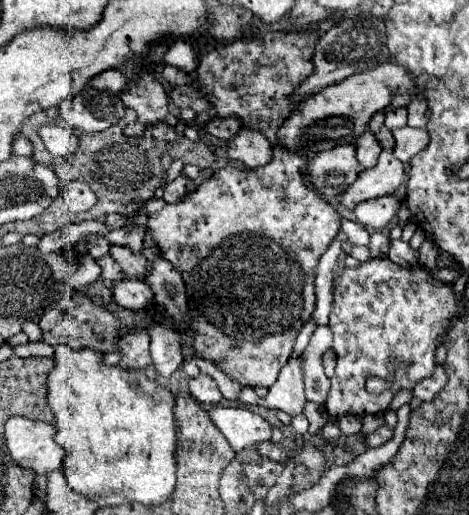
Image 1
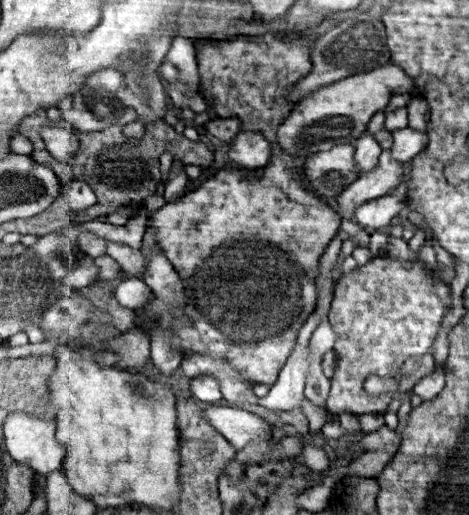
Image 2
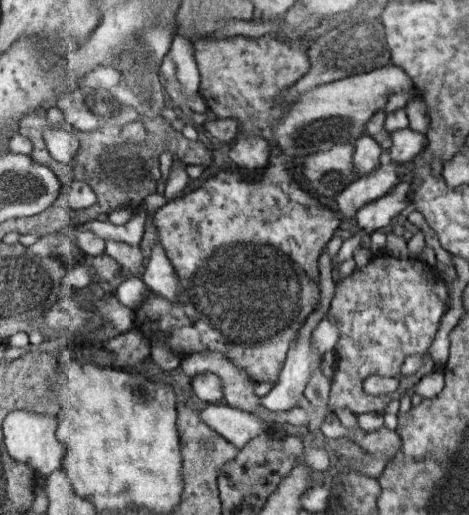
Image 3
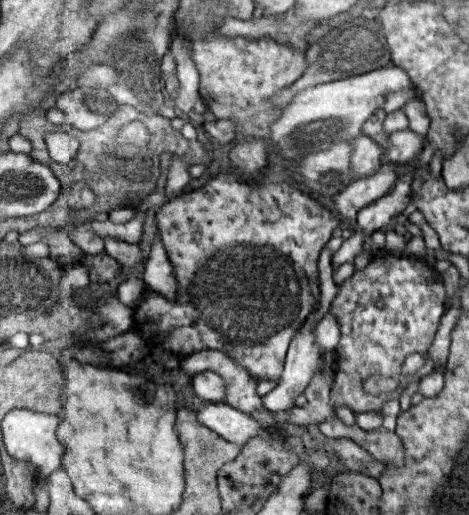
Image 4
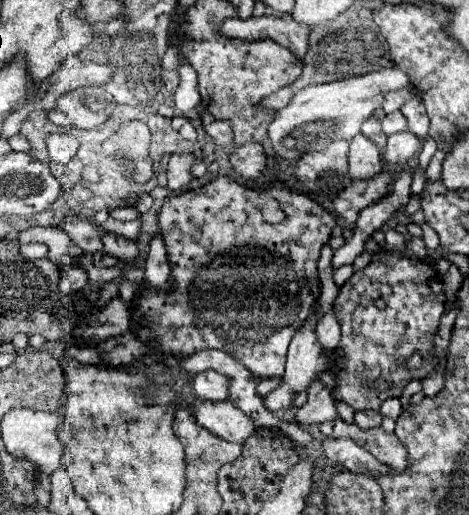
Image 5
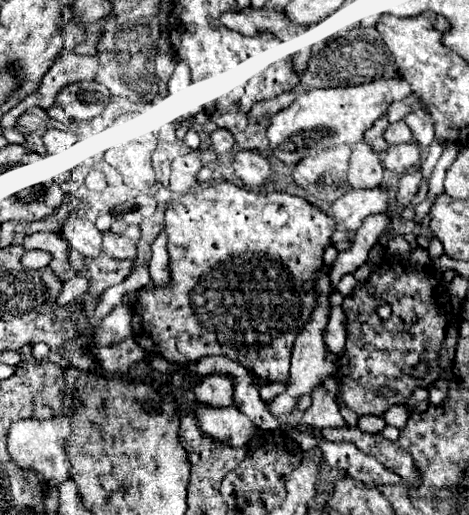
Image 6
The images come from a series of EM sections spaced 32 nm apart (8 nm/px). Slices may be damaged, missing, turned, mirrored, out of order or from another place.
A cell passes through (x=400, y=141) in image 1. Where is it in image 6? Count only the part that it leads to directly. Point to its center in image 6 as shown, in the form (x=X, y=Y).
(x=398, y=159)

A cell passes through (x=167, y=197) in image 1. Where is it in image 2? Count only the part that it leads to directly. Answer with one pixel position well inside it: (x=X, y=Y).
(x=176, y=186)

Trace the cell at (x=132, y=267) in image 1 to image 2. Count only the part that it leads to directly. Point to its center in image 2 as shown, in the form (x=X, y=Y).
(x=132, y=262)

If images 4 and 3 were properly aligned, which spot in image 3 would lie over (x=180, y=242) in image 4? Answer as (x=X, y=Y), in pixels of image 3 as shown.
(x=180, y=242)

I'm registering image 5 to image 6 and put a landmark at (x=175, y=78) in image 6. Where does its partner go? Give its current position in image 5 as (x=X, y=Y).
(x=180, y=88)

